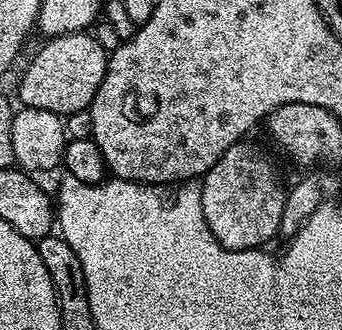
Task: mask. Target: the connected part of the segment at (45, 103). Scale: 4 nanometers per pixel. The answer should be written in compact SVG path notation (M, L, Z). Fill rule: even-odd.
M86 30L52 36L45 43L22 72L22 81L18 84L18 96L23 100L21 103L27 108L52 111L63 118L89 109L96 90L100 90L100 82L104 82L107 52Z

